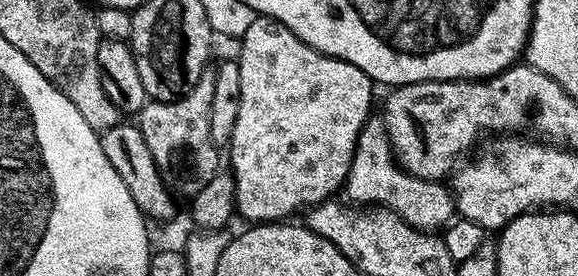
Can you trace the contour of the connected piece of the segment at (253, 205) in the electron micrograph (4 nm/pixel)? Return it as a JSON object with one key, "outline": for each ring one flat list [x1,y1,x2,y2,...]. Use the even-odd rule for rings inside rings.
{"outline":[[259,16,255,22,251,22,251,27,247,29,247,34,239,37,241,44,241,56,236,57,239,66,239,118,235,118,235,130,231,134,227,151,229,151,229,164,231,175,235,182,235,198,237,206,235,209,238,217,249,220,245,222,285,222,297,211,308,210,314,204,324,204,334,194,342,191,347,174,351,170,351,158,355,154,355,146,359,134,363,130,366,120,370,119,369,107,373,104,373,88,375,82,359,66,351,66,351,62,343,62,334,56,324,56,321,52,316,52,311,46,307,46,293,33,290,28,283,26,272,16]]}

